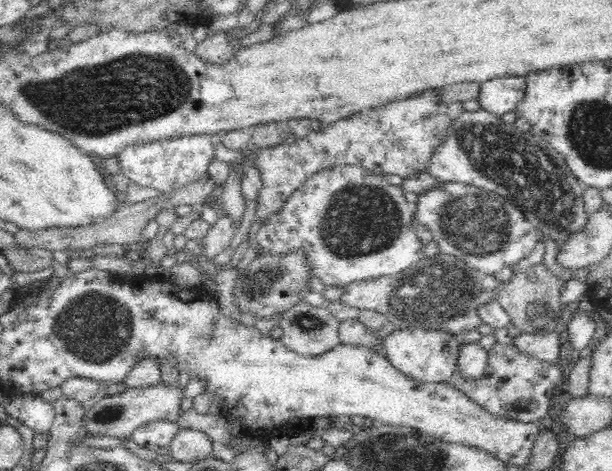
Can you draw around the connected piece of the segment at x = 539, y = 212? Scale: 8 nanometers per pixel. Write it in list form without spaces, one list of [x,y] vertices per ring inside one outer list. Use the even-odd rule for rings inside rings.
[[[487,110],[466,111],[457,119],[428,171],[442,182],[473,185],[505,197],[521,209],[538,234],[559,247],[567,245],[569,238],[585,230],[589,222],[584,199],[587,186],[573,175],[563,155],[532,131],[525,132]]]

